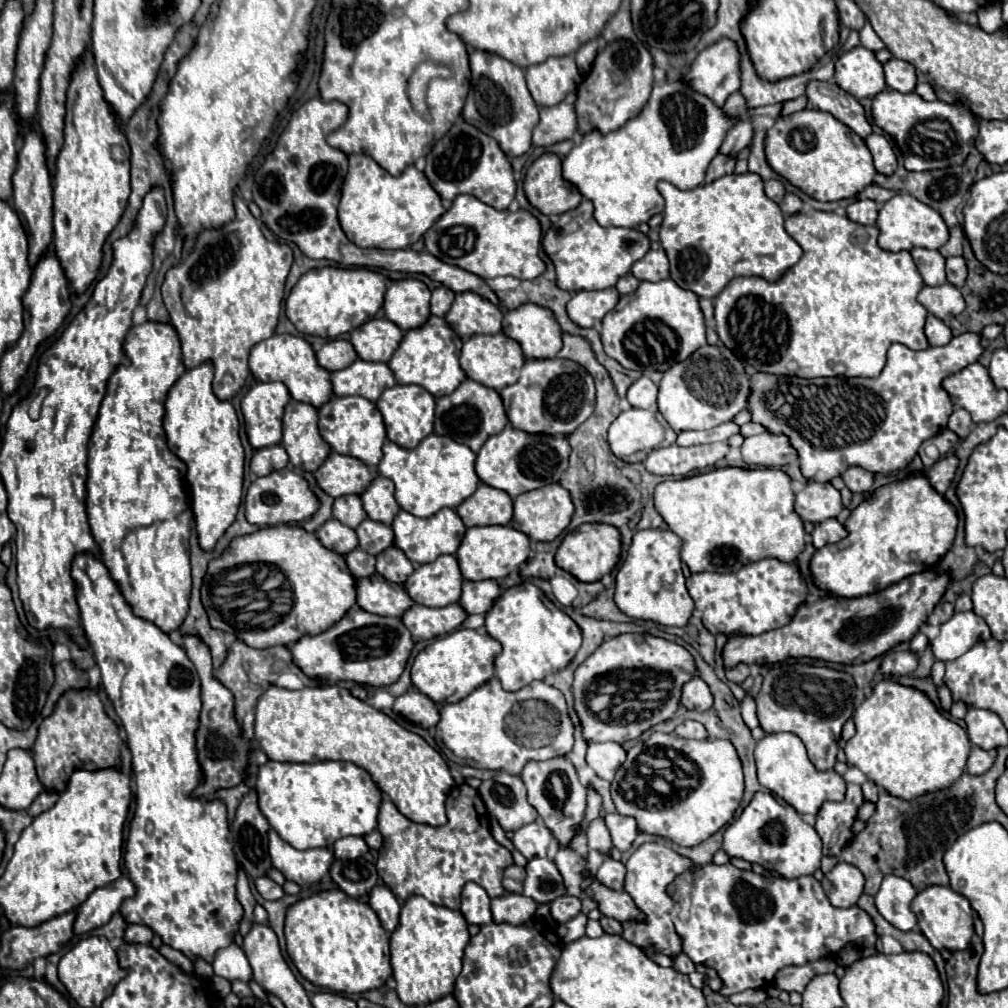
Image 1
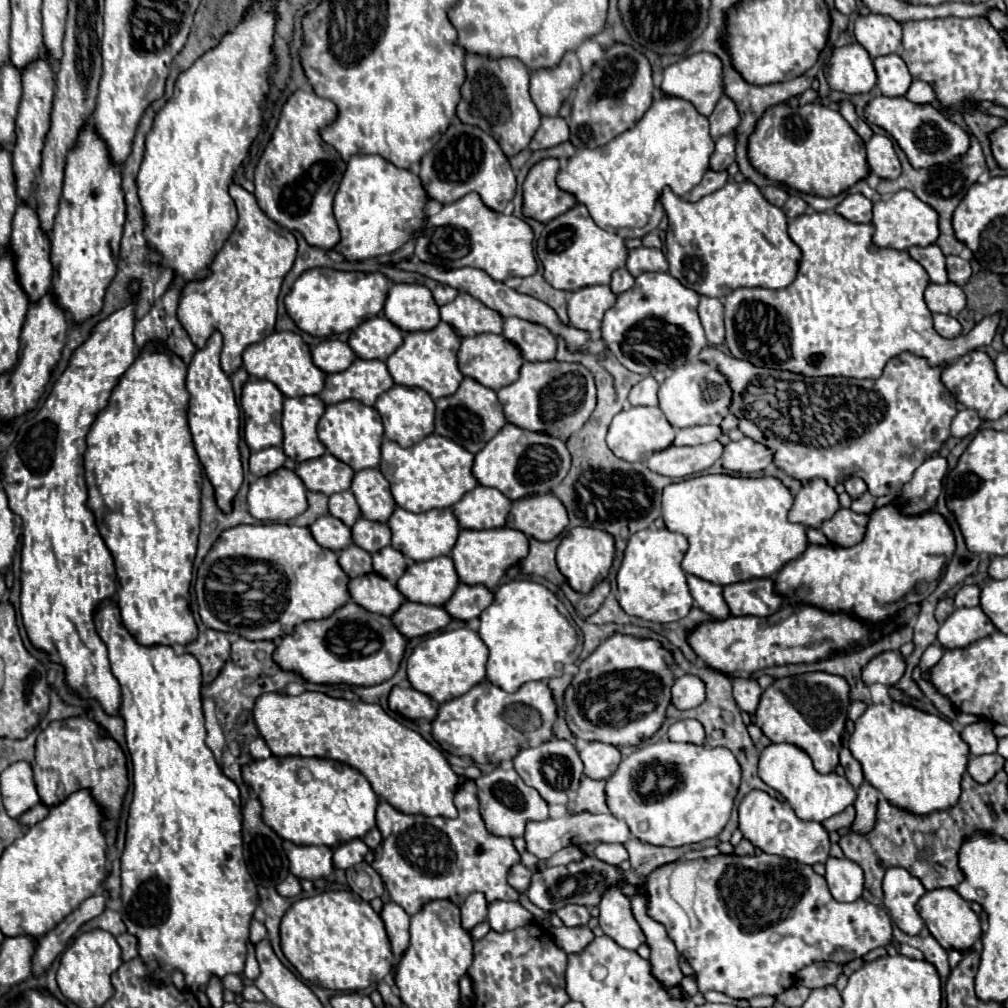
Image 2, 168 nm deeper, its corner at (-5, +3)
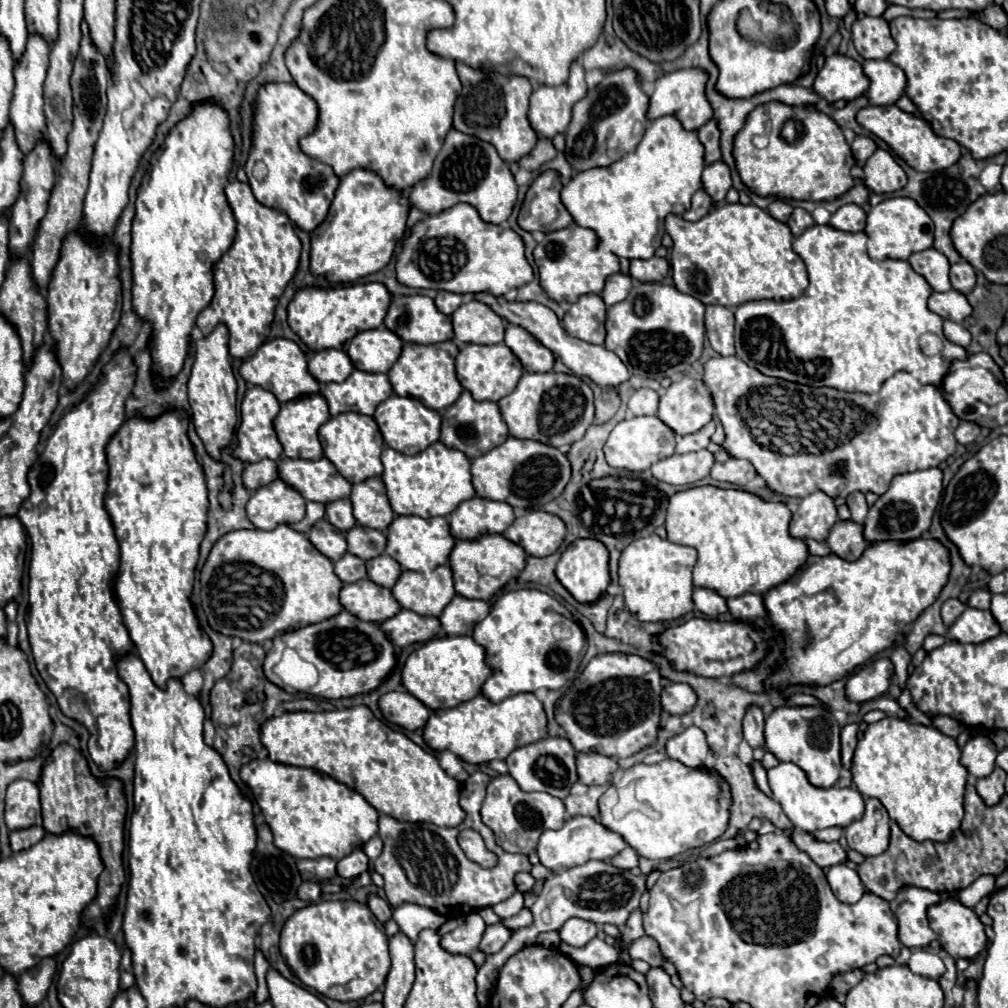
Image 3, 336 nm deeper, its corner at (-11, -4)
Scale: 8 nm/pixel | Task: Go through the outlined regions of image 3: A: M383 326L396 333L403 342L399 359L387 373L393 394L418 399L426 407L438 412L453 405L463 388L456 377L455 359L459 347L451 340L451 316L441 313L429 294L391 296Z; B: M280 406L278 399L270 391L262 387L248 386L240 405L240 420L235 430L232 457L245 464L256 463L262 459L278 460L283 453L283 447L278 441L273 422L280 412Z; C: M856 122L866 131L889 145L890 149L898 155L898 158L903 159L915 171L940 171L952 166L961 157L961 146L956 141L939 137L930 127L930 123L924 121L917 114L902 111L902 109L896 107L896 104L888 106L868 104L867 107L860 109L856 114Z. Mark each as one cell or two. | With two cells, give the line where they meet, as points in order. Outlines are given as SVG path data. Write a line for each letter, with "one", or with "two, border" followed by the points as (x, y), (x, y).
A: two, border (450, 340), (430, 343), (403, 342)
B: one
C: one

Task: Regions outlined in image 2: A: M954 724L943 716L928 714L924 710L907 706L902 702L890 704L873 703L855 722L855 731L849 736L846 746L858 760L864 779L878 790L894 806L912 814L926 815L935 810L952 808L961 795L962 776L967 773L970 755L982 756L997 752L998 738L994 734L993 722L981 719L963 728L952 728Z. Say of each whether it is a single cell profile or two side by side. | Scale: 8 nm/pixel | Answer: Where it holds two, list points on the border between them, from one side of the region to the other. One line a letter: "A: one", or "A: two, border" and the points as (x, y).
A: two, border (960, 729), (961, 738), (969, 747), (971, 754)

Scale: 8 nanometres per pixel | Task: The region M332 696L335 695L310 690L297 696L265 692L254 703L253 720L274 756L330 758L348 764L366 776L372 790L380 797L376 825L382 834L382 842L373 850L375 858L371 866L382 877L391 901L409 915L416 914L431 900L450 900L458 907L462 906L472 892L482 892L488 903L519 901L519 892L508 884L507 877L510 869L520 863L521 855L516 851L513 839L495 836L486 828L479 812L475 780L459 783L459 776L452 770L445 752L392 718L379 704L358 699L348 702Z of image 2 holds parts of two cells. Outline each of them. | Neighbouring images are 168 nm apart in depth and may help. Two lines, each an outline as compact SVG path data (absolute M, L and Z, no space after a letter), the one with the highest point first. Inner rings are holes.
M310 690L297 696L284 692L265 692L260 695L254 703L253 720L272 754L278 757L303 756L338 760L362 772L378 797L387 800L403 814L457 818L453 799L458 789L459 776L452 770L445 752L432 746L415 730L392 718L379 704L358 699L353 699L356 702L348 702L344 698L332 696L335 695Z
M468 779L459 783L453 802L458 816L451 819L403 814L392 807L387 800L379 799L376 809L376 825L382 834L382 842L378 848L373 850L375 858L371 866L382 877L391 901L401 906L409 915L416 914L423 904L431 900L450 900L458 907L462 906L472 892L482 892L488 903L496 900L519 901L519 892L508 884L507 877L510 869L520 863L521 855L516 851L513 839L495 836L486 828L479 812L475 780Z

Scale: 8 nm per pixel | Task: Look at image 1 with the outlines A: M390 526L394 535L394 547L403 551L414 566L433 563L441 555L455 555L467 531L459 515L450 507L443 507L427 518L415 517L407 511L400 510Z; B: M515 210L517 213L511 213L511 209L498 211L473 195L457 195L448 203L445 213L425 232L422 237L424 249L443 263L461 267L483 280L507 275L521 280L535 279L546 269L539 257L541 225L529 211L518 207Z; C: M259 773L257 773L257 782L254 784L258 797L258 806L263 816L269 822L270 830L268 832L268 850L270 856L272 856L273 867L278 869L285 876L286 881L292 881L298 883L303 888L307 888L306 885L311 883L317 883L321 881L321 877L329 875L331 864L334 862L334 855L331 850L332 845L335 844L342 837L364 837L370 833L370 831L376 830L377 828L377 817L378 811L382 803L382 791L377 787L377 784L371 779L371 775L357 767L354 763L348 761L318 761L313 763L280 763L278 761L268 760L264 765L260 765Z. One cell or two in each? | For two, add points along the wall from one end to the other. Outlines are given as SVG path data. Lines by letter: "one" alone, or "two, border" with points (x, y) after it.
A: one
B: one
C: two, border (270, 829), (272, 828), (286, 842), (289, 842), (296, 848), (328, 847), (330, 849)

